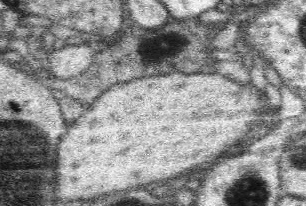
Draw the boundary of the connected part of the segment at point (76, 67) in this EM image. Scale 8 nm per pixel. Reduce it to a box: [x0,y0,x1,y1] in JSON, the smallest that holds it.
[48,42,95,80]

